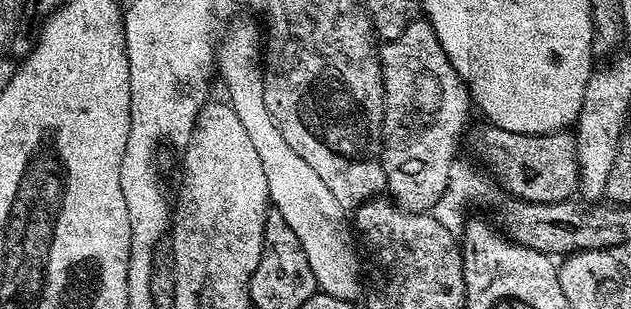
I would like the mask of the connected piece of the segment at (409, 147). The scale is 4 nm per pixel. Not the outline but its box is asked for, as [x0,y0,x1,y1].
[379,20,470,214]

